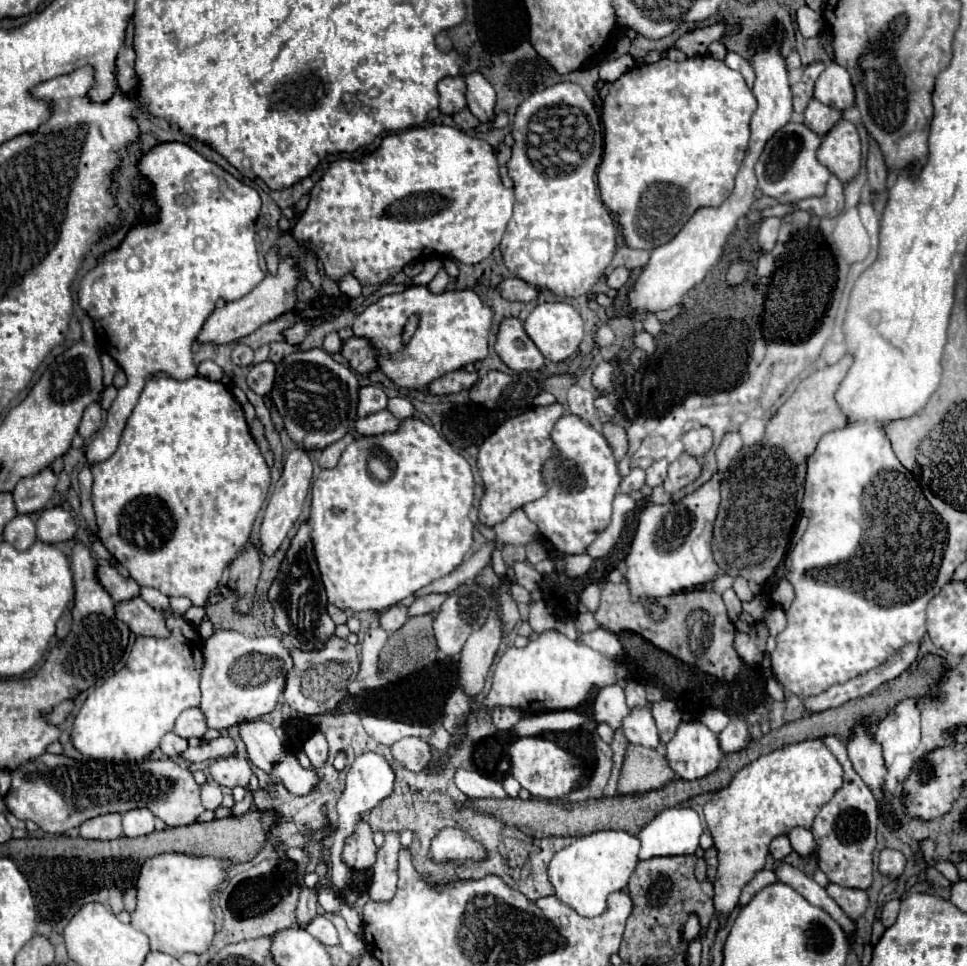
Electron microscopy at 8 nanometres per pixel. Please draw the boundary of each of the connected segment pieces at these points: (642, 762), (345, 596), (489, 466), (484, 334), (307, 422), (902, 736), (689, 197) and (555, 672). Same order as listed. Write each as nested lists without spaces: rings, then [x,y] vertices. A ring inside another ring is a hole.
[[[627,744],[625,760],[621,766],[617,792],[619,794],[637,794],[663,788],[669,780],[675,778],[663,752]]]
[[[411,416],[411,418],[405,418],[405,420],[401,420],[399,422],[399,428],[395,430],[395,432],[385,432],[385,434],[377,434],[377,436],[357,436],[347,448],[345,448],[345,452],[341,454],[341,460],[339,460],[339,464],[335,466],[335,468],[327,468],[327,470],[321,470],[321,474],[317,476],[317,480],[313,482],[313,488],[311,488],[311,494],[313,494],[313,506],[311,506],[311,516],[309,516],[309,522],[311,522],[311,528],[313,528],[313,532],[311,532],[311,538],[313,538],[313,544],[315,544],[315,558],[317,558],[317,564],[319,564],[319,572],[321,572],[321,580],[323,580],[323,584],[325,584],[325,590],[327,590],[327,598],[329,598],[329,604],[335,604],[337,608],[341,608],[341,610],[347,610],[347,608],[351,608],[351,610],[355,610],[355,612],[359,612],[359,610],[385,610],[385,608],[389,608],[389,606],[395,606],[395,604],[399,604],[399,602],[403,602],[405,598],[411,598],[419,588],[423,588],[423,586],[427,586],[427,584],[431,584],[431,582],[435,582],[435,580],[439,580],[439,578],[443,578],[443,576],[447,576],[447,574],[451,574],[461,562],[463,562],[463,556],[465,556],[465,552],[471,548],[471,544],[473,544],[473,524],[471,524],[471,520],[469,520],[469,510],[471,510],[471,504],[473,504],[473,488],[475,488],[475,482],[473,482],[473,472],[471,472],[471,468],[469,468],[469,462],[459,454],[459,452],[455,452],[453,448],[451,448],[451,444],[443,438],[443,436],[439,436],[439,432],[433,428],[433,426],[429,426],[429,424],[425,424],[421,418],[417,418],[417,416]],[[371,458],[375,458],[373,462],[381,468],[379,472],[377,470],[371,470],[371,468],[377,468],[375,464],[371,464],[369,466],[369,460]]]
[[[555,402],[551,406],[535,406],[507,422],[503,422],[495,434],[491,434],[479,448],[477,468],[485,482],[485,496],[479,506],[479,522],[495,526],[503,522],[515,508],[537,500],[545,494],[547,486],[541,476],[541,468],[549,456],[555,456],[549,434],[565,408]]]
[[[411,286],[371,304],[363,314],[355,316],[351,328],[355,336],[365,338],[377,350],[379,370],[397,386],[427,390],[435,378],[487,358],[491,322],[491,308],[487,308],[473,290],[431,294],[425,286]],[[411,314],[419,316],[419,326],[409,344],[403,346],[401,332]]]
[[[313,348],[307,352],[297,350],[277,364],[271,396],[273,396],[273,404],[277,406],[277,412],[283,416],[289,438],[295,444],[303,446],[305,450],[323,450],[329,444],[333,444],[335,440],[343,438],[345,432],[349,432],[353,422],[357,420],[357,392],[359,392],[359,382],[357,382],[353,370],[335,362],[331,358],[331,354],[327,354],[325,350]]]
[[[907,698],[899,702],[893,712],[877,724],[873,740],[881,744],[887,768],[895,756],[917,752],[921,748],[921,710],[917,700]]]
[[[709,54],[693,56],[693,58],[687,58],[683,62],[671,62],[669,58],[661,58],[655,64],[635,66],[613,82],[613,86],[611,86],[607,98],[603,100],[603,106],[601,106],[601,120],[603,120],[603,128],[605,128],[605,146],[603,146],[603,160],[597,168],[597,180],[601,176],[601,198],[603,198],[605,206],[613,212],[615,220],[619,222],[621,232],[623,232],[623,240],[627,246],[639,248],[639,250],[653,250],[657,246],[663,246],[679,234],[679,230],[693,216],[695,210],[705,208],[705,206],[715,208],[731,194],[735,174],[739,170],[739,164],[745,156],[745,148],[749,142],[749,120],[751,120],[755,108],[757,108],[757,100],[755,100],[753,92],[749,90],[749,86],[745,84],[743,76],[739,72],[731,70],[729,66],[725,66],[723,60],[715,60]]]
[[[547,630],[535,636],[525,648],[509,648],[497,662],[491,692],[485,698],[487,708],[515,706],[525,714],[539,714],[549,710],[573,710],[589,694],[593,686],[627,684],[627,670],[603,654],[591,650],[579,640],[569,640],[557,630]]]

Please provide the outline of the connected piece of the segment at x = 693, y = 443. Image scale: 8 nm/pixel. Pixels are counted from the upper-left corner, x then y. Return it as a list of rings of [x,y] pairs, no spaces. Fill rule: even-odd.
[[[699,426],[699,428],[693,428],[693,430],[685,432],[681,440],[683,440],[685,452],[691,454],[691,456],[695,456],[695,458],[701,458],[703,454],[707,454],[707,450],[713,444],[711,430],[705,428],[705,426]]]

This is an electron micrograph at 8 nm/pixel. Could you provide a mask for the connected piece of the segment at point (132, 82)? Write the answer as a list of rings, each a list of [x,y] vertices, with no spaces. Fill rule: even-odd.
[[[123,46],[115,60],[115,76],[117,76],[119,88],[123,92],[135,92],[135,88],[137,88],[137,78],[135,78],[133,66],[135,66],[135,52],[131,46]]]

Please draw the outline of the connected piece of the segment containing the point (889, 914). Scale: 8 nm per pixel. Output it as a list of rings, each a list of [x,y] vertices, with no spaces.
[[[899,898],[889,900],[889,902],[883,904],[883,908],[881,908],[881,922],[883,922],[885,928],[889,928],[891,924],[895,924],[895,920],[897,920],[897,912],[899,912],[899,904],[901,904]]]

